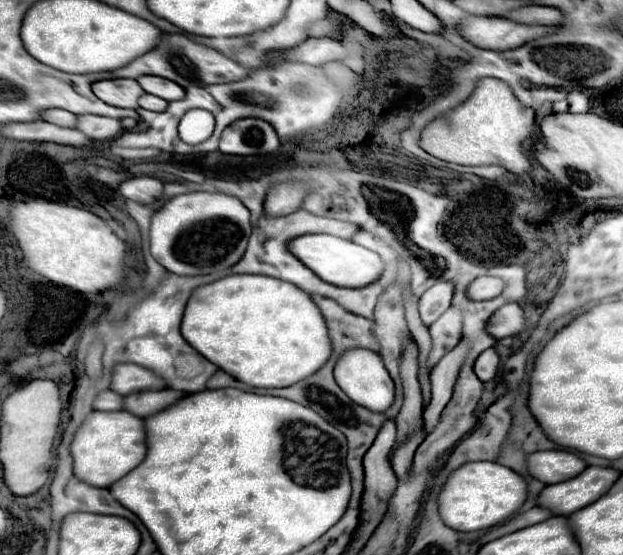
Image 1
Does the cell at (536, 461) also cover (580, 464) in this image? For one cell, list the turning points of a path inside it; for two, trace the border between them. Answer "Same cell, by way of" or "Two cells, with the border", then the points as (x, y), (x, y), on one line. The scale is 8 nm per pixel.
Same cell, by way of (567, 459)

